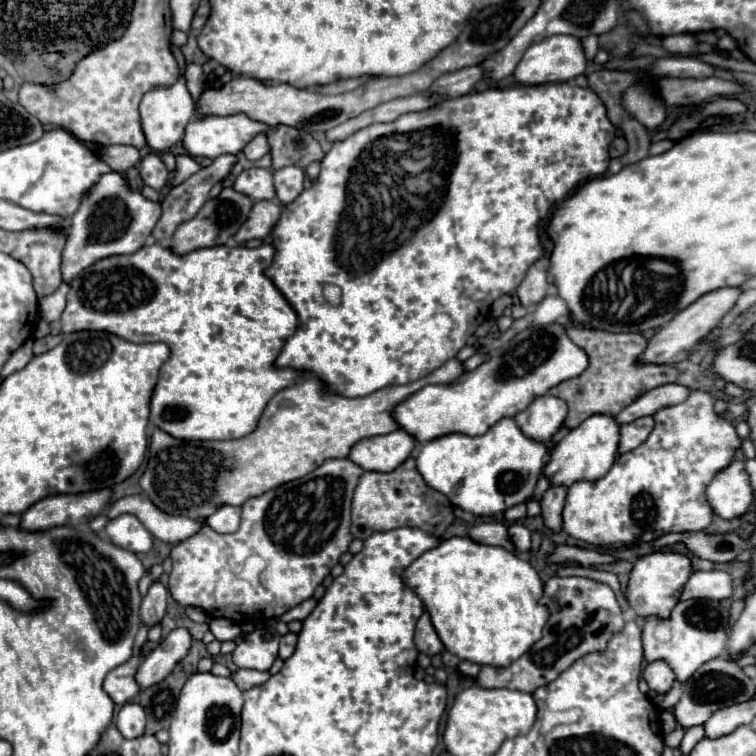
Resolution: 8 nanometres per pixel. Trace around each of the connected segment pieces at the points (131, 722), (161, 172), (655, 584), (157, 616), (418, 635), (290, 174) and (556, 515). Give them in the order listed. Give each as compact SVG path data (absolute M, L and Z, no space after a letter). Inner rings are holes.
M119 710L115 726L125 738L137 738L145 730L145 712L143 710Z
M147 154L147 158L141 162L139 174L143 178L143 182L155 190L161 190L167 184L169 172L165 168L165 164L161 162L161 158L157 154Z
M653 552L653 554L639 558L631 570L629 584L627 584L629 606L635 610L639 618L647 618L647 616L669 618L673 606L679 602L679 596L691 572L693 568L691 568L689 558L677 552Z
M161 582L151 584L147 596L143 598L141 604L141 622L151 628L155 624L159 624L165 616L165 604L167 604L167 590Z
M425 612L419 622L417 622L417 628L415 628L415 646L419 652L425 652L429 656L435 656L443 650L443 642L439 640L433 624L431 624L431 618L429 614Z
M285 166L281 170L275 170L277 200L283 204L293 202L303 192L303 180L305 180L305 170L299 166Z
M557 486L557 488L549 488L541 500L541 516L543 522L549 530L553 532L561 532L563 530L563 504L565 504L565 492L567 488Z

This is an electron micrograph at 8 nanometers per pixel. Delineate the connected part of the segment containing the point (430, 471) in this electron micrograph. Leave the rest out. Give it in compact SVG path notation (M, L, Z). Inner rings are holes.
M501 418L481 436L461 432L429 440L417 454L417 470L433 490L445 494L453 506L475 516L493 516L531 498L545 466L547 448L527 438L513 418Z

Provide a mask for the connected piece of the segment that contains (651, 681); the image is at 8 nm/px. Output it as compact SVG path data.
M651 662L643 670L643 678L653 692L667 694L675 684L675 674L665 662Z

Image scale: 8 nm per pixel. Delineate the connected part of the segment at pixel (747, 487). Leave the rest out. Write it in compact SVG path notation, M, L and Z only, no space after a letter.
M735 460L721 470L707 486L707 500L717 516L725 520L741 518L755 500L745 464Z

